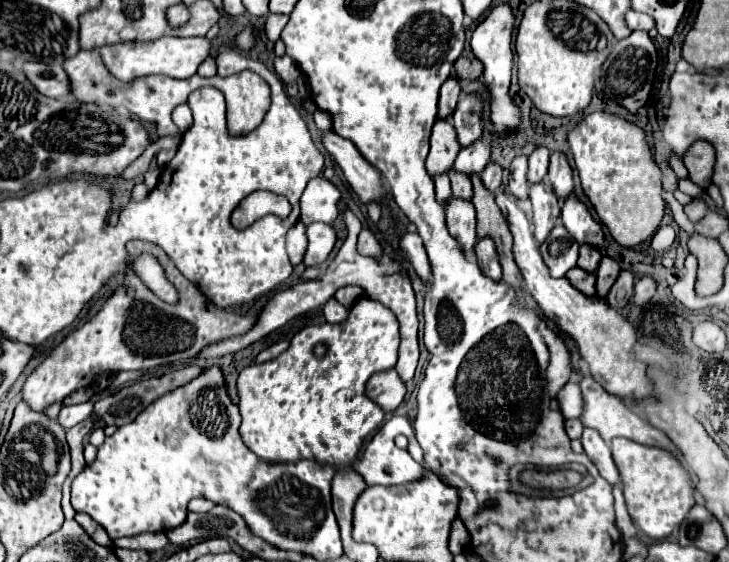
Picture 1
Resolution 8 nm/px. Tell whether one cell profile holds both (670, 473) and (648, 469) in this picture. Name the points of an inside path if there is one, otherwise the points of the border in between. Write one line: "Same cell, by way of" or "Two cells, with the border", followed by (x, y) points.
Same cell, by way of (659, 467)

